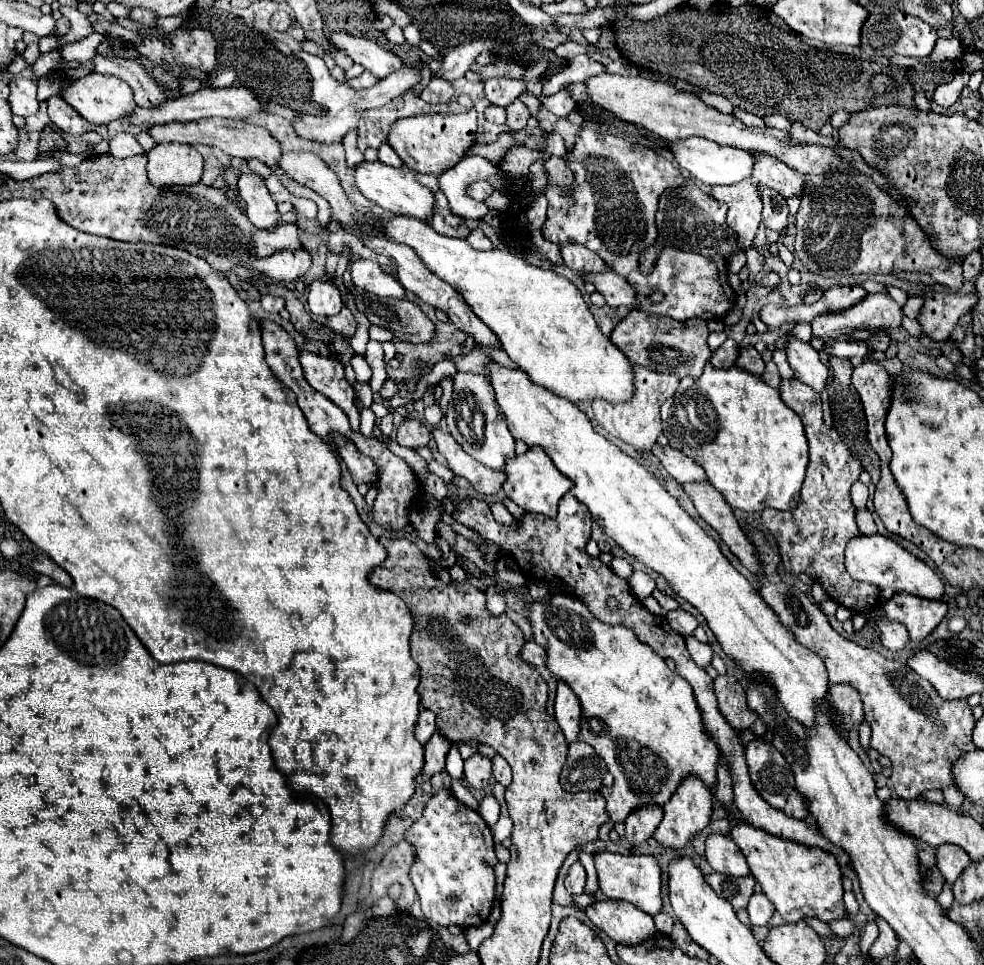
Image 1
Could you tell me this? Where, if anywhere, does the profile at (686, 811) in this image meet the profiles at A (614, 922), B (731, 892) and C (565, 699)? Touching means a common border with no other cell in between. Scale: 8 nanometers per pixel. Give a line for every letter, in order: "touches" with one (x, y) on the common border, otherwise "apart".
A: apart
B: apart
C: apart

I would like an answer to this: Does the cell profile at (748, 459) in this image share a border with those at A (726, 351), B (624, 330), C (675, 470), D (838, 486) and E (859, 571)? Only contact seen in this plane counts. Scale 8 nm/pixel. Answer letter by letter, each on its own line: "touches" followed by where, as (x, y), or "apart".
A: touches (720, 368)
B: touches (698, 376)
C: touches (690, 459)
D: touches (802, 423)
E: apart

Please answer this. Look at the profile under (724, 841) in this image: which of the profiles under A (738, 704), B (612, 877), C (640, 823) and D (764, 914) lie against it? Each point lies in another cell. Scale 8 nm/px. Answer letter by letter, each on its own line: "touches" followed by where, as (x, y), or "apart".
A: apart
B: apart
C: apart
D: apart

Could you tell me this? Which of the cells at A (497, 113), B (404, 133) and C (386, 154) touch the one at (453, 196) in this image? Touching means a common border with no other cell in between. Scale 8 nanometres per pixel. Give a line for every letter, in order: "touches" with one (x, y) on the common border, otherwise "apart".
A: apart
B: touches (452, 166)
C: apart

